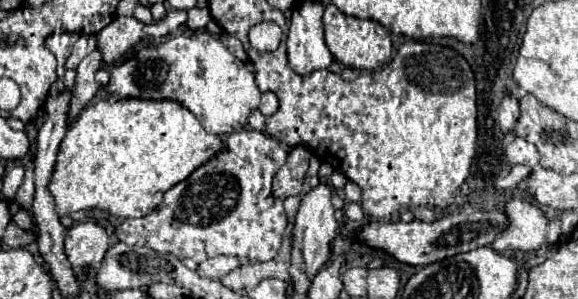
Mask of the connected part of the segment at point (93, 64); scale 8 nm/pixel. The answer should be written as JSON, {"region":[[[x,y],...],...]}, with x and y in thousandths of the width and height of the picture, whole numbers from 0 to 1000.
{"region":[[[164,161],[157,181],[151,181],[133,234],[130,234],[130,301],[126,301],[126,328],[123,328],[123,395],[130,395],[154,334],[161,334],[164,308],[171,301],[171,288],[161,268],[161,247],[178,227],[178,187],[171,174],[171,161]]]}

